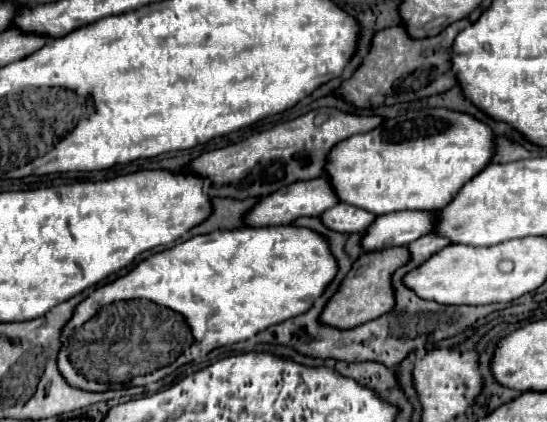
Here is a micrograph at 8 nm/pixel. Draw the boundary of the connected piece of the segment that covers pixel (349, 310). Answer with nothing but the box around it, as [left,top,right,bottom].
[321,246,411,328]

